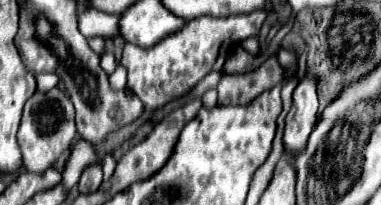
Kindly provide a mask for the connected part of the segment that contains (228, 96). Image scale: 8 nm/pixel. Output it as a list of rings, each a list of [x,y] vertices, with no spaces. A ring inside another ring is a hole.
[[[270,55],[258,69],[248,73],[223,75],[218,83],[218,101],[220,105],[246,105],[265,90],[280,84],[284,115],[292,105],[292,91],[298,85],[298,79],[284,77],[286,69],[278,63],[276,55]]]

